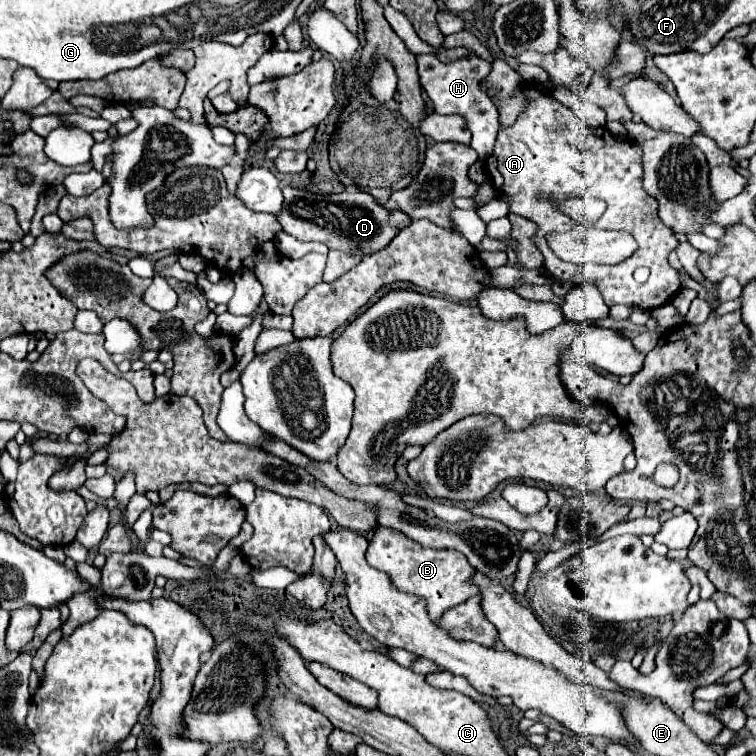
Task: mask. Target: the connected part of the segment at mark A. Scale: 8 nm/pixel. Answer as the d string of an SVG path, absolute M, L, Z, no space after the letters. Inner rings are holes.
M528 82L522 88L522 94L526 96L526 106L512 126L502 126L498 130L494 152L486 158L486 168L494 188L510 196L510 212L526 216L538 224L536 242L544 254L544 268L556 280L592 280L602 292L606 306L632 304L650 310L666 304L680 290L678 272L666 260L678 246L678 240L674 238L674 232L660 222L658 202L642 188L642 150L636 142L614 138L606 128L588 128L584 122L576 120L570 108L554 100L552 92L540 88L536 82ZM570 196L604 198L608 204L608 216L600 218L600 228L632 234L638 242L638 250L620 264L596 266L596 278L584 278L582 266L560 260L550 250L546 234L572 230L576 222L558 212L546 198L564 200ZM638 266L650 268L646 284L638 284L632 278L632 272Z

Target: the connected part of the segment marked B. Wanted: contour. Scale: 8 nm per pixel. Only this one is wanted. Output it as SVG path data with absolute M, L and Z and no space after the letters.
M380 526L380 530L372 536L366 560L370 566L386 572L390 576L390 582L400 592L410 592L426 600L426 610L430 614L430 620L438 620L446 610L458 606L460 602L466 602L470 596L474 596L478 590L468 582L472 576L472 566L464 558L464 554L456 550L432 550L422 548L418 542L410 540L408 536L402 536L400 532L392 528Z

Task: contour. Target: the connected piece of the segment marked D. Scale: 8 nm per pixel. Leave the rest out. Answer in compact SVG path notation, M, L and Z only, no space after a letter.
M284 186L284 204L278 216L282 228L300 242L322 242L332 250L358 256L374 254L386 248L394 236L400 232L390 224L388 210L378 204L368 192L356 186L348 186L342 194L312 194L308 190L298 190L294 186Z

